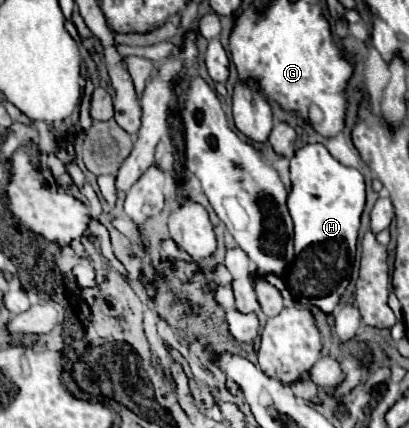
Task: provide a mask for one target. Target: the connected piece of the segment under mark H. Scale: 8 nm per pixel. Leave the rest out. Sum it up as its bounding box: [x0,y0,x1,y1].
[266,143,364,315]

